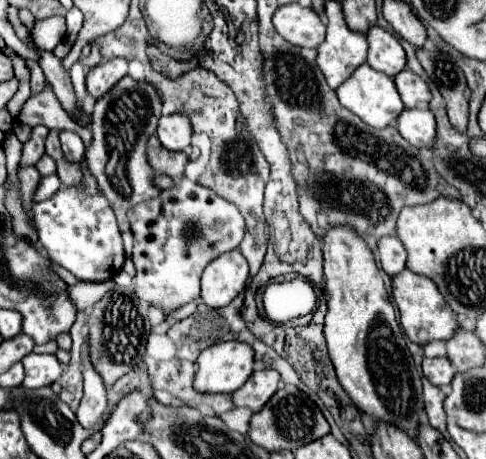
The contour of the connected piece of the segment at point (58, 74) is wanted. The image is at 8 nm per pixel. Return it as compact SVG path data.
M31 43L31 49L39 53L39 57L41 57L39 65L41 65L41 69L43 69L45 77L47 77L47 83L51 85L53 93L55 93L55 95L57 95L57 99L61 101L63 109L65 109L65 111L69 111L69 113L73 113L75 117L83 119L85 123L89 123L89 119L87 119L83 113L79 113L79 111L77 111L77 107L75 107L75 93L73 93L73 85L71 85L69 71L61 65L61 61L59 61L53 53L39 51L33 43Z

